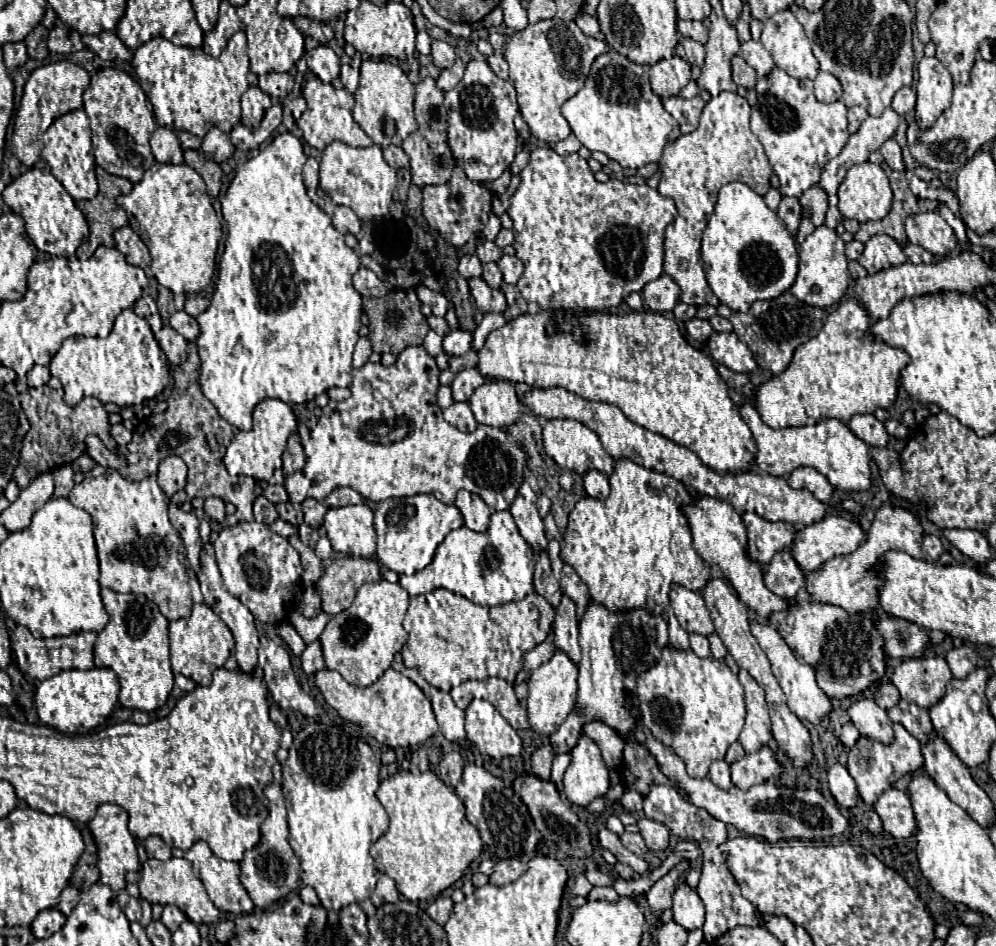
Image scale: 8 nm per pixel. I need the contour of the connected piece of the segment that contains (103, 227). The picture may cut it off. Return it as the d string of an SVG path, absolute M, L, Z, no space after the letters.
M96 168L98 176L98 196L84 202L84 216L90 226L88 242L84 244L84 254L90 256L98 246L114 246L114 230L128 226L126 212L116 204L116 198L130 193L133 183L125 178L108 174L104 168Z

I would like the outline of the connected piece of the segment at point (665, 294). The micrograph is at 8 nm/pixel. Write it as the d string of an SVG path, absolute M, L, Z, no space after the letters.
M662 274L644 286L642 298L652 312L670 312L680 298L680 286L668 274Z

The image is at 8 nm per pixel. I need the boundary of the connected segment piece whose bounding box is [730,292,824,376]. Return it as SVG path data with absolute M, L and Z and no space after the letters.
M784 292L774 300L754 302L746 314L734 312L730 316L730 322L732 322L738 338L752 350L758 366L768 368L772 376L782 374L794 356L794 350L800 344L814 338L824 324L820 308L814 308L814 306L808 306L808 304L796 300L790 292Z

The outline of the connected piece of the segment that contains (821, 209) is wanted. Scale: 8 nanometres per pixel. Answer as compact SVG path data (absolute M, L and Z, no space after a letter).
M816 184L812 188L808 188L800 198L800 204L804 208L804 214L810 214L808 218L812 220L814 226L822 226L824 224L824 214L828 210L828 196L826 192Z

